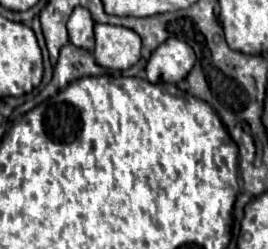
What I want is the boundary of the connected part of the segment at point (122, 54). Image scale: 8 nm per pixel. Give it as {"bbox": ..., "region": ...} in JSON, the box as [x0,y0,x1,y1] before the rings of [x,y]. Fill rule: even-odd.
{"bbox":[94,24,142,70],"region":[[[96,24],[94,58],[104,68],[126,70],[140,60],[142,42],[136,32],[112,24]]]}

